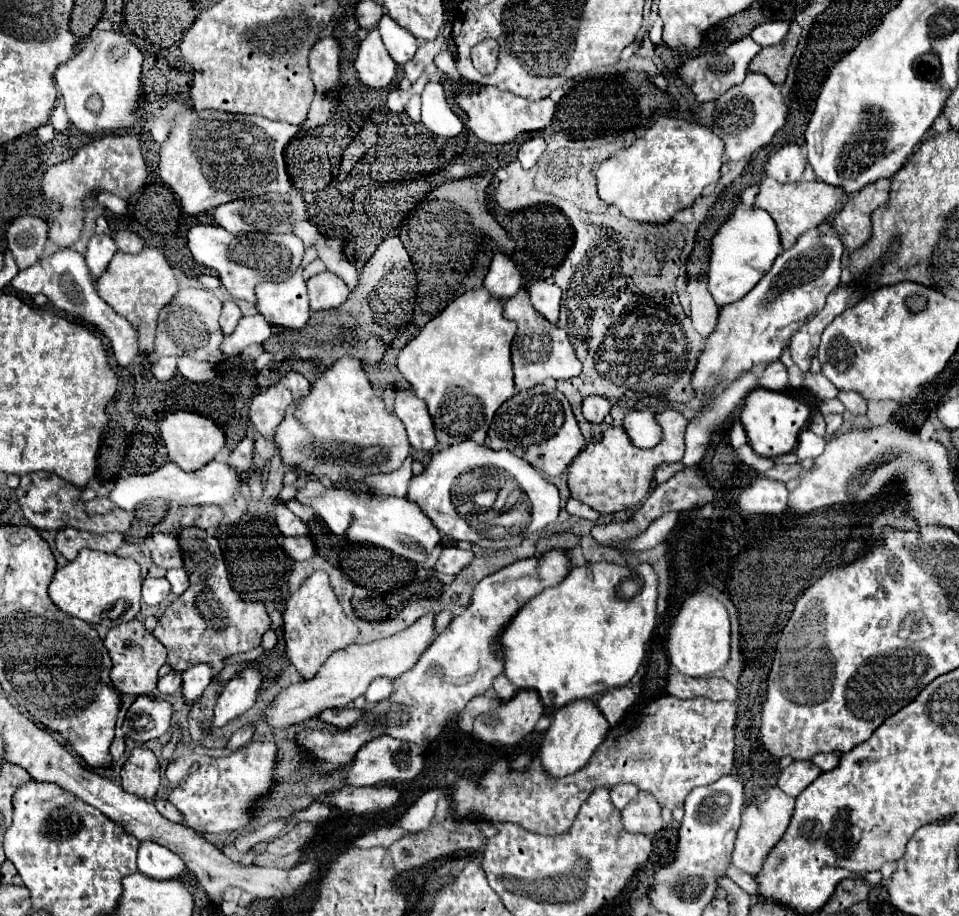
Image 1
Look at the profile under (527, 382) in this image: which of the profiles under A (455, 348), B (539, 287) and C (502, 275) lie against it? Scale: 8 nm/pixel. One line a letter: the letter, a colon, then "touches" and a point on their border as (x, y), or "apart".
A: touches (510, 345)
B: touches (536, 309)
C: touches (513, 295)

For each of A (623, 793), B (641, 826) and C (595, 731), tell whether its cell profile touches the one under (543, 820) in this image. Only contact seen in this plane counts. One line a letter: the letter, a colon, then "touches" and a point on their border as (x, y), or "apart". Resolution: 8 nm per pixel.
A: touches (626, 782)
B: touches (653, 797)
C: touches (576, 771)

